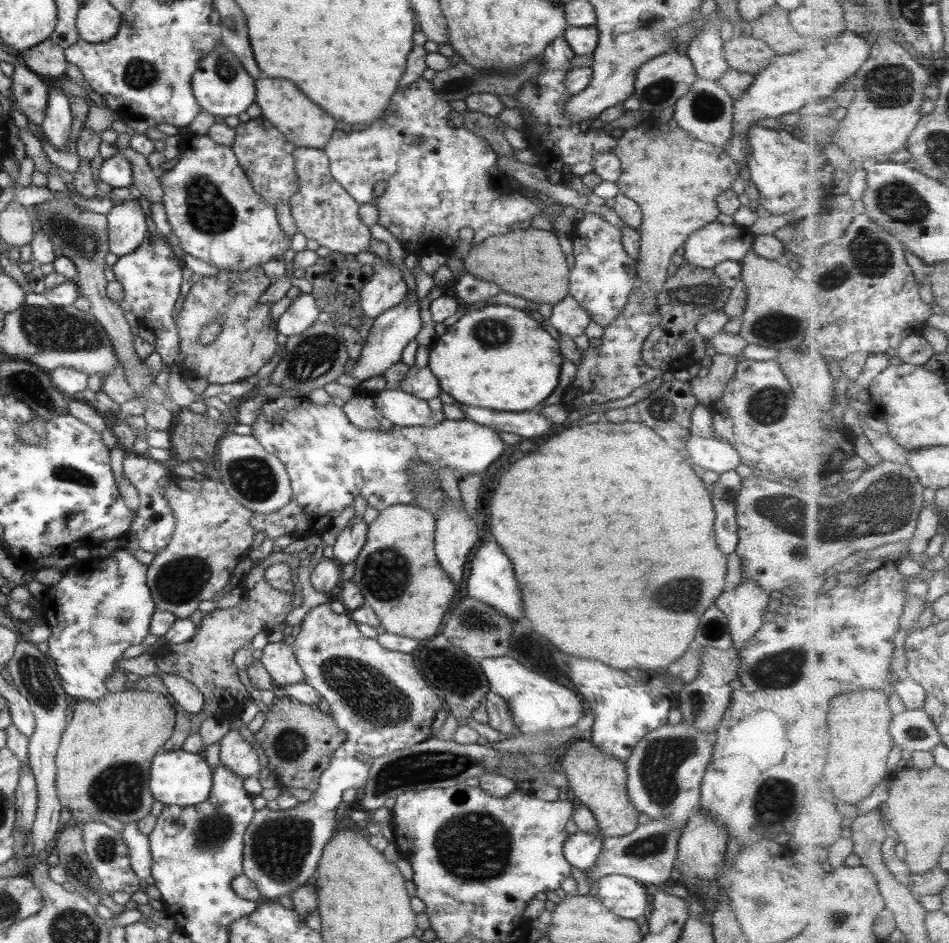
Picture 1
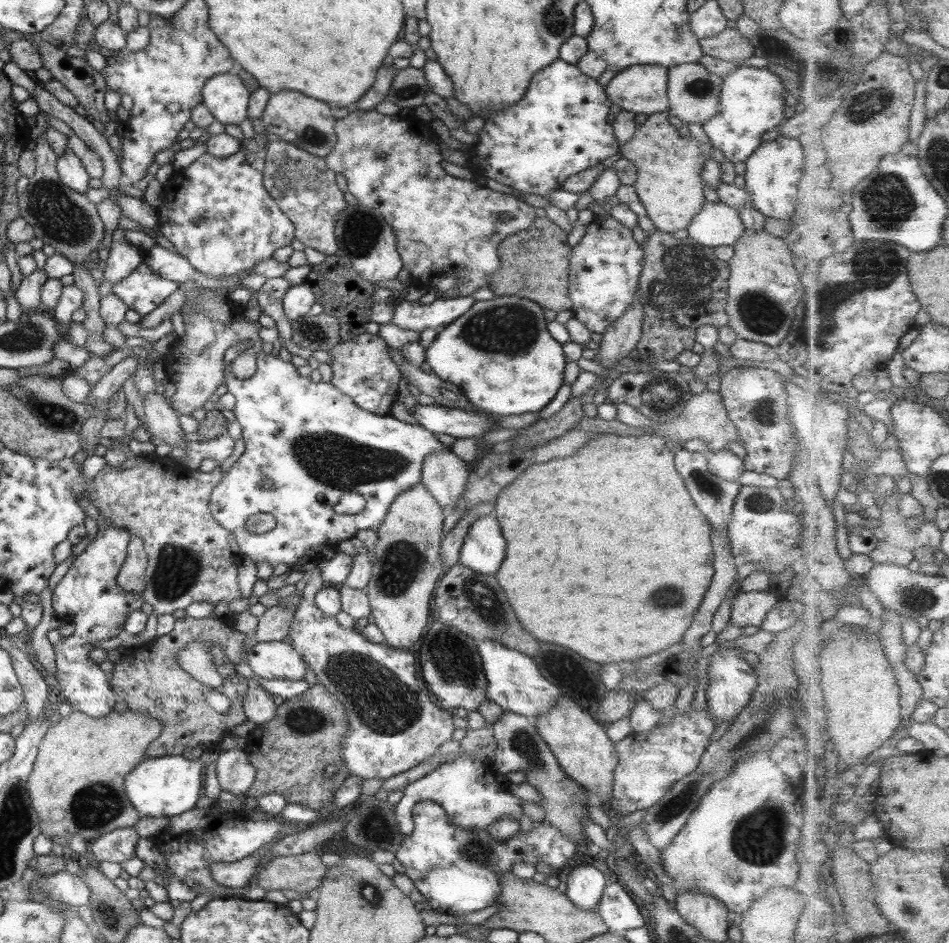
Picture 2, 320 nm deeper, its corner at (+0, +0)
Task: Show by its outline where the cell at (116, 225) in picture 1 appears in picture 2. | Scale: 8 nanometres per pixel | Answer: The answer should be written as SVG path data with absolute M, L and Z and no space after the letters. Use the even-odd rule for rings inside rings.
M124 237L124 241L112 241L108 250L103 278L97 285L98 295L105 296L112 293L113 285L129 276L142 262L142 251L130 244Z

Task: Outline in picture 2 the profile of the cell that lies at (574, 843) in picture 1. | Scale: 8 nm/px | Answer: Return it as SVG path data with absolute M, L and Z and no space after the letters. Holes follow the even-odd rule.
M593 864L573 868L565 882L565 896L579 911L593 911L607 883L607 873Z

